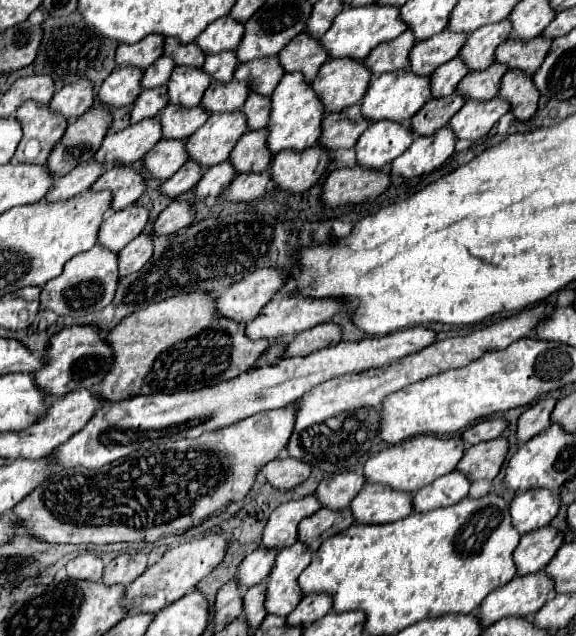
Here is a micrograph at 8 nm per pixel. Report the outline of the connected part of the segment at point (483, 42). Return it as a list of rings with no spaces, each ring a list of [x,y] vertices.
[[[505,18],[497,24],[487,24],[473,34],[469,34],[459,56],[465,60],[469,70],[485,70],[495,62],[495,48],[509,40],[511,20]]]

